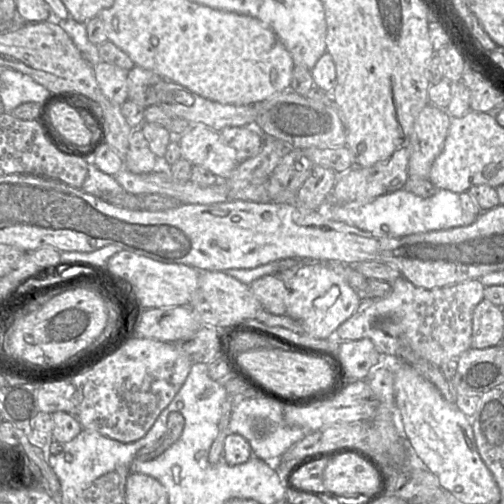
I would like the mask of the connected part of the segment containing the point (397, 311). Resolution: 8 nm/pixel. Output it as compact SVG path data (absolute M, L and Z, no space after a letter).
M402 276L390 284L392 290L387 296L361 300L353 315L336 329L335 338L338 342L369 338L383 355L384 362L390 363L396 359L400 341L404 340L419 356L438 367L471 348L473 311L484 299L485 286L478 279L433 289L417 287Z

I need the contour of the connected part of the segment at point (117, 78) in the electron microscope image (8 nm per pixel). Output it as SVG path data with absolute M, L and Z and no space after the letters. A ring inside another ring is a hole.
M104 61L94 67L95 79L103 94L111 101L122 105L128 99L128 71Z

